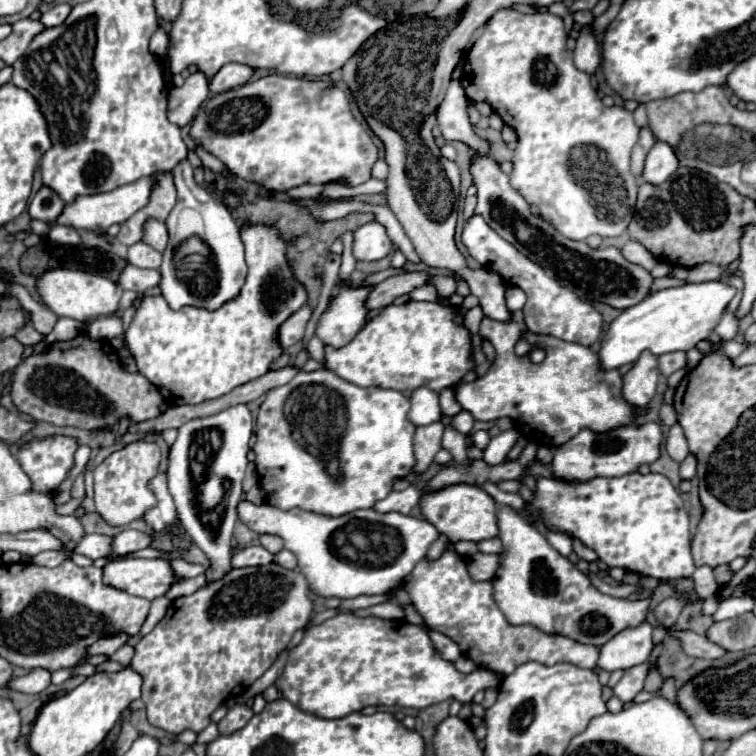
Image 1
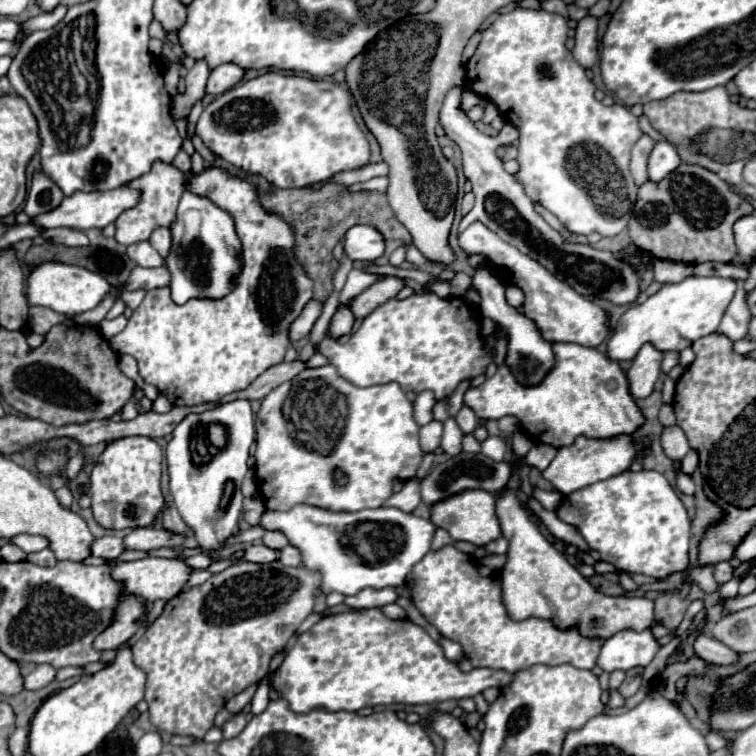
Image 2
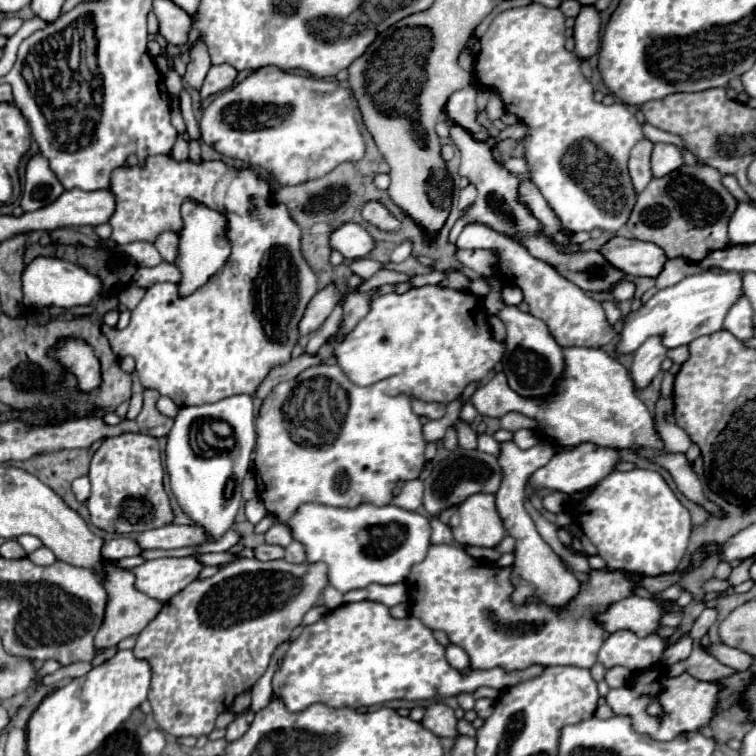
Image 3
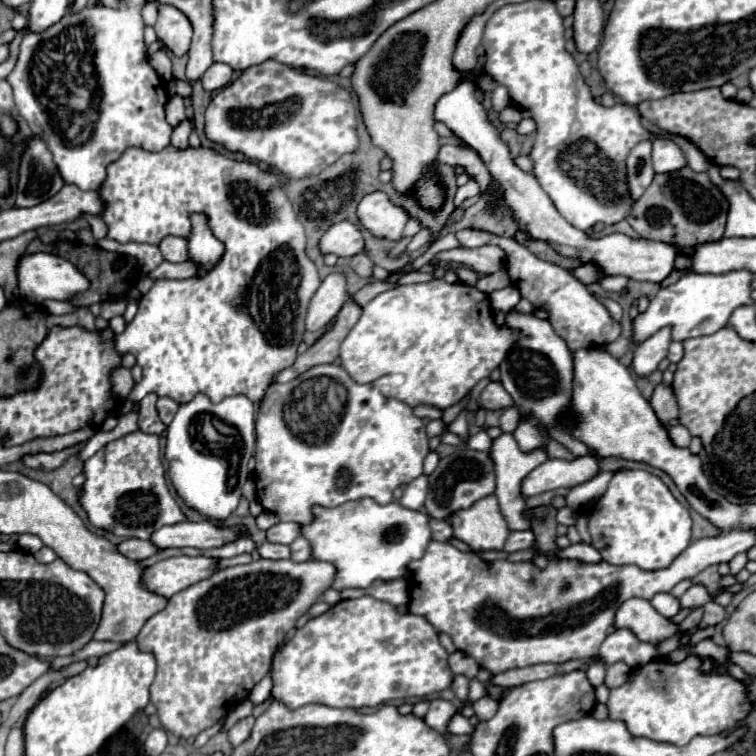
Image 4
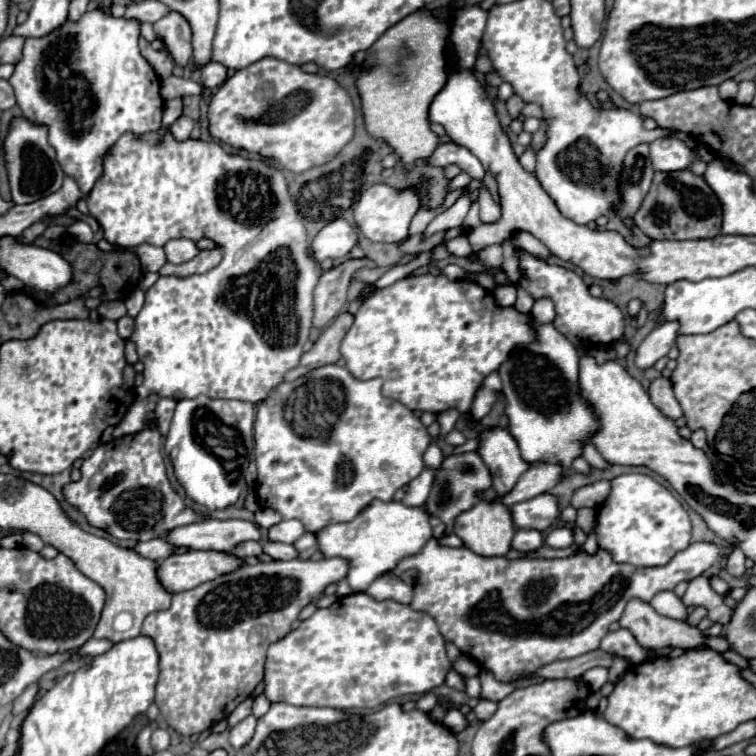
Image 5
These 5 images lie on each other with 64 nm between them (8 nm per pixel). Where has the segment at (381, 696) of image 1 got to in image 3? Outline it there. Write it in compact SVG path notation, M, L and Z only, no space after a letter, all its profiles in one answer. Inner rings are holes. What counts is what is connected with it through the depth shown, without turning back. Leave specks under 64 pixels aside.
M372 600L350 602L330 610L318 622L304 626L302 634L290 642L290 650L282 658L272 678L272 688L274 694L286 704L290 712L300 712L314 702L322 702L330 708L342 708L342 706L362 708L362 706L384 704L390 700L430 700L436 696L456 696L460 692L474 692L478 686L506 690L524 680L532 680L546 670L546 666L534 664L528 666L526 670L512 670L512 672L502 668L492 668L492 670L472 670L468 674L460 674L446 662L444 654L446 648L438 644L432 630L424 626L420 620L416 620L416 616L394 618L390 614L390 608L384 604L376 604Z

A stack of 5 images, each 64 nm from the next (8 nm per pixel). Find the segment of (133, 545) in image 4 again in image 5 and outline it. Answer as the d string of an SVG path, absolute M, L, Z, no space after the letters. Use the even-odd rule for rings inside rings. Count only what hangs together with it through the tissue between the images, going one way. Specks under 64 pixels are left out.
M158 538L158 540L148 540L148 542L138 542L134 550L136 550L140 556L144 556L144 558L152 558L152 560L160 562L160 560L164 560L164 556L178 554L180 546L168 544L168 540Z

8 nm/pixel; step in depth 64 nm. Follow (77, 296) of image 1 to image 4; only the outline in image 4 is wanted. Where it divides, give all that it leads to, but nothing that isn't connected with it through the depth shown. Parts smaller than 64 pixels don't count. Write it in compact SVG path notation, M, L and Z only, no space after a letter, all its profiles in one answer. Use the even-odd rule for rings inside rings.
M36 252L36 254L20 256L20 264L16 264L16 274L18 274L20 296L32 304L42 304L48 298L64 302L72 294L88 288L88 280L76 270L74 264L70 264L68 260L64 260L56 254L48 254L48 252Z

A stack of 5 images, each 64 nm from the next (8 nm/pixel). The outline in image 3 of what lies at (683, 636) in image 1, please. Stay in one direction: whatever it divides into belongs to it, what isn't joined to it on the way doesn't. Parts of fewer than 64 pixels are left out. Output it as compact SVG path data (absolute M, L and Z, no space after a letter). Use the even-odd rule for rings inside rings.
M712 644L712 648L708 650L712 656L716 656L722 664L732 666L736 670L748 670L754 664L754 656L740 652L736 648L728 648L726 644Z

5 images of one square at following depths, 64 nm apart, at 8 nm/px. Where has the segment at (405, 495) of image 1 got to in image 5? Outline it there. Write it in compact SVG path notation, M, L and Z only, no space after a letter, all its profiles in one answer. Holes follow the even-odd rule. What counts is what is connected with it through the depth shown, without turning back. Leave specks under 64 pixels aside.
M424 468L424 472L408 484L408 492L406 492L402 502L408 504L408 506L422 506L428 500L428 492L432 488L434 476L436 476L436 470Z

